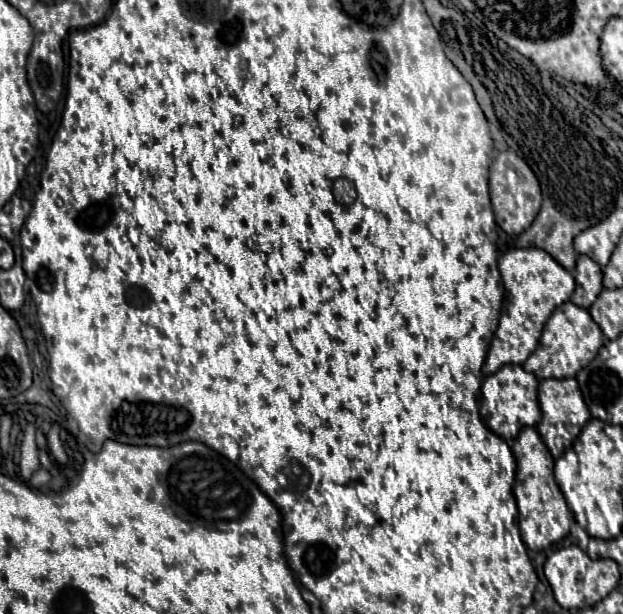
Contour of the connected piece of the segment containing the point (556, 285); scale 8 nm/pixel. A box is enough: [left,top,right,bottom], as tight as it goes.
[482,248,576,376]

